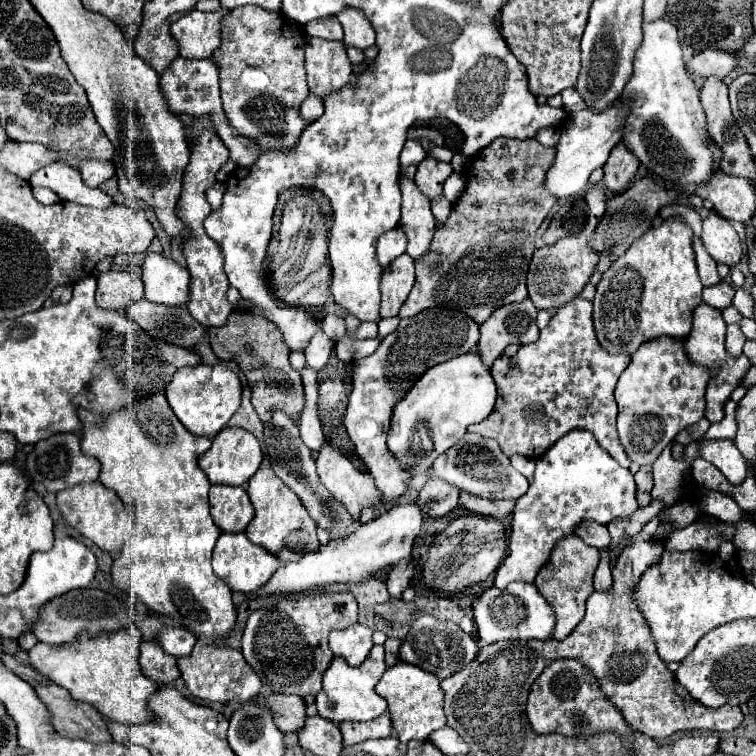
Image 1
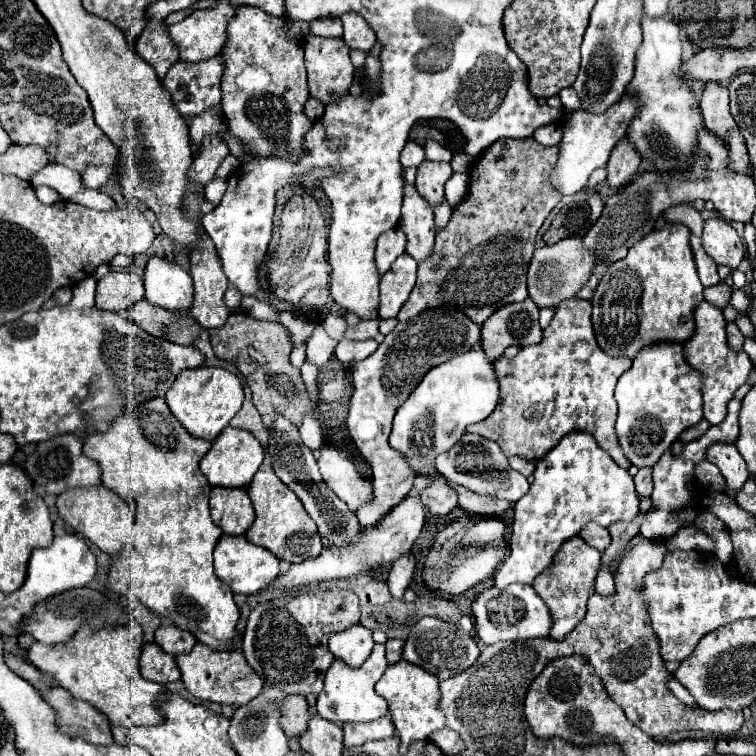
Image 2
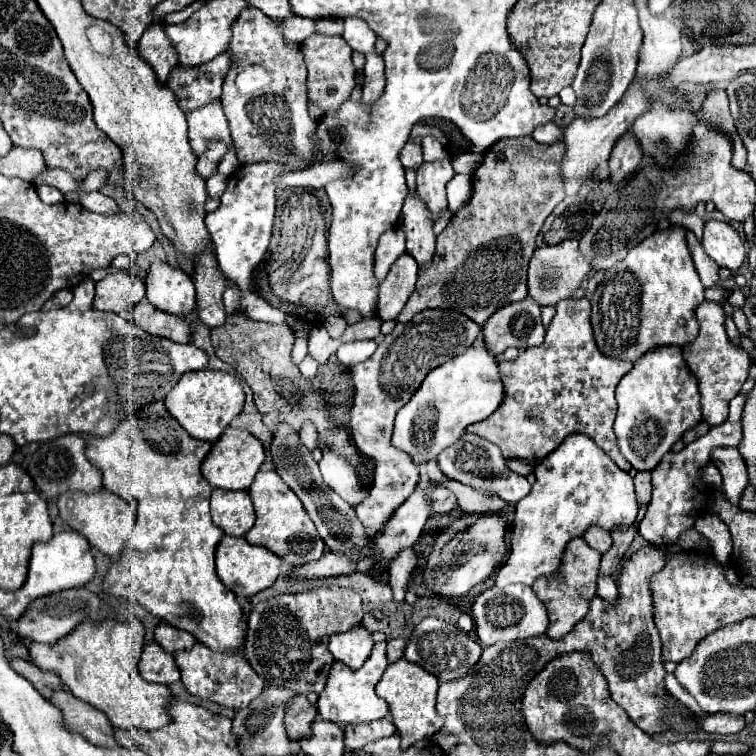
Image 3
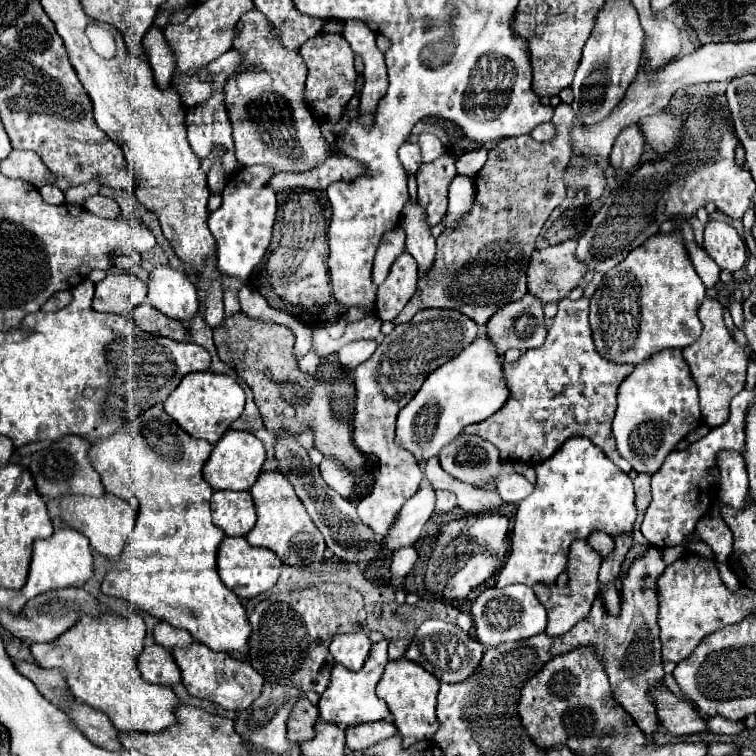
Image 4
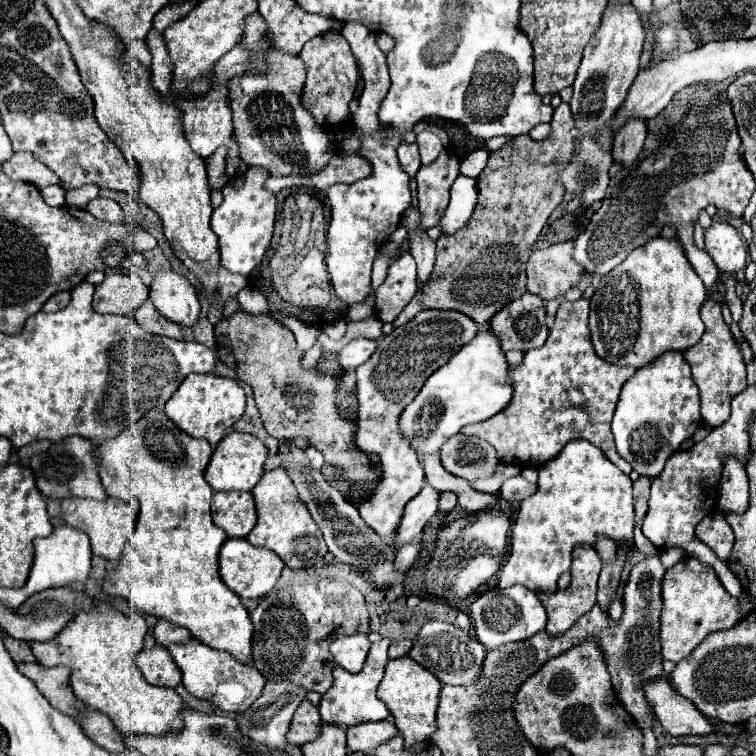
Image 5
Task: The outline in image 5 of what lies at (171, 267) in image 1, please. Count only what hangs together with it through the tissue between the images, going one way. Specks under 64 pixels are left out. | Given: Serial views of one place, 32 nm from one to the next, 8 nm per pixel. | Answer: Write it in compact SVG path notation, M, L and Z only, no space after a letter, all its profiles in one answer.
M158 270L154 274L148 300L162 316L178 322L180 326L194 326L198 320L198 290L186 276L174 270Z

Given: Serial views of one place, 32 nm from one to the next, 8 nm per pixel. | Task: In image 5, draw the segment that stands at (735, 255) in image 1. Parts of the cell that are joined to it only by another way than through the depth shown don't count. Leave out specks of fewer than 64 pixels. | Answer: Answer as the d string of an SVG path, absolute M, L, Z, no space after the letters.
M714 220L706 230L706 252L712 256L720 272L738 272L746 266L748 248L742 236L728 222Z

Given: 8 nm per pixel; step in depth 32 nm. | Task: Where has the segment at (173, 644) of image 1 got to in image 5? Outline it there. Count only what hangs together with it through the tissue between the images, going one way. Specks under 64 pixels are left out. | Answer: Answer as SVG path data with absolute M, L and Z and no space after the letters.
M158 620L158 624L154 626L154 638L156 638L156 644L164 648L168 648L170 644L186 644L188 640L192 640L188 630L172 626L168 620Z

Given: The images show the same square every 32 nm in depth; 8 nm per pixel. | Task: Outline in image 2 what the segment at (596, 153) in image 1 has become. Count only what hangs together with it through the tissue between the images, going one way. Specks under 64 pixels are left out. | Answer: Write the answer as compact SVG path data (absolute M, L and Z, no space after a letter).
M622 96L620 102L616 102L612 108L608 108L608 112L604 112L600 116L596 116L592 112L574 112L572 118L568 120L568 124L564 124L564 128L562 128L562 142L558 144L560 156L558 156L556 168L550 176L552 188L556 188L562 196L582 192L588 184L590 174L596 168L606 166L612 148L616 146L616 142L620 142L624 138L628 122L636 116L636 112L638 112L636 108L638 108L636 98Z

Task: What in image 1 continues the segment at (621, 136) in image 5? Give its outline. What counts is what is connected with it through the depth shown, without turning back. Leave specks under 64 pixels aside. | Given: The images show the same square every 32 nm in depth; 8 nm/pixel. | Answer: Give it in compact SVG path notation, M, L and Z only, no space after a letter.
M620 142L616 148L612 148L606 164L604 164L604 186L612 194L624 192L630 182L634 180L634 174L638 170L638 160L628 152L628 148Z

